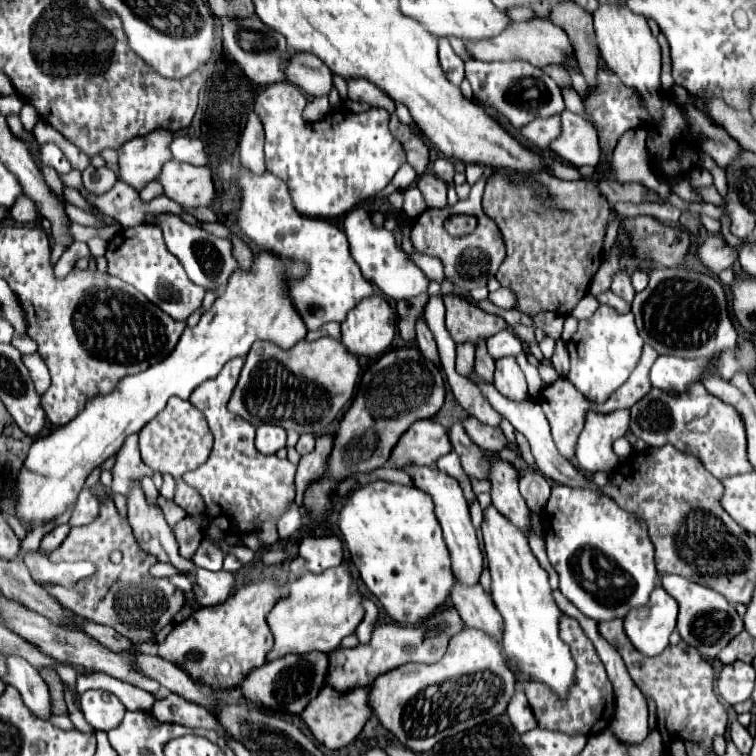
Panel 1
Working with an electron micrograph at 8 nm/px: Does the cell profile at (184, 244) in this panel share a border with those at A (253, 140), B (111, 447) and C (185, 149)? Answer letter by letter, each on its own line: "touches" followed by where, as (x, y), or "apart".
A: apart
B: touches (228, 281)
C: apart

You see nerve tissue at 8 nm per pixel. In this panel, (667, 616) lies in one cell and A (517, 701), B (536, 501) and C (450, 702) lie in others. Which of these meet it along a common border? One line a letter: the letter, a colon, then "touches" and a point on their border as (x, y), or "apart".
A: apart
B: apart
C: apart

